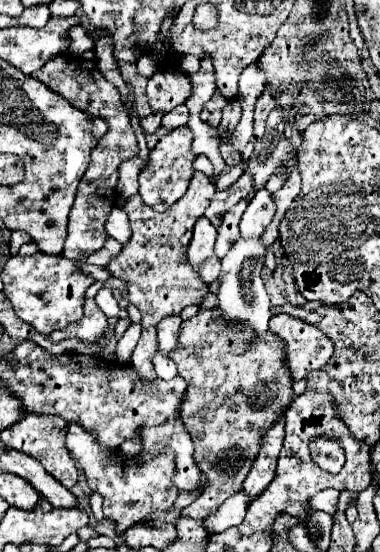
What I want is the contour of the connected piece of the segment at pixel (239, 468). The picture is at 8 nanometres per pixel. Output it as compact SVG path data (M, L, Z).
M199 310L197 316L181 324L177 346L169 352L169 358L177 364L179 376L187 380L187 398L181 406L181 420L195 444L195 462L207 474L207 484L199 498L181 510L181 516L203 520L207 514L215 512L221 502L243 486L245 474L253 458L257 456L261 434L277 420L277 412L291 404L291 376L285 366L285 346L283 342L267 332L265 336L253 336L241 324L225 326L221 322L219 310Z

